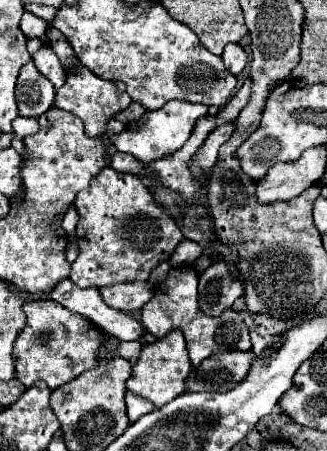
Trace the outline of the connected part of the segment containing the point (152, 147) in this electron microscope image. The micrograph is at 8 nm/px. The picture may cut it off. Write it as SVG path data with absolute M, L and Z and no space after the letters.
M169 101L157 111L147 111L139 121L133 121L125 127L123 133L111 137L111 143L121 151L129 153L135 159L143 163L153 163L163 157L169 157L175 153L179 147L187 143L191 137L191 131L195 127L196 121L208 113L208 106L201 103L189 103L189 101Z

